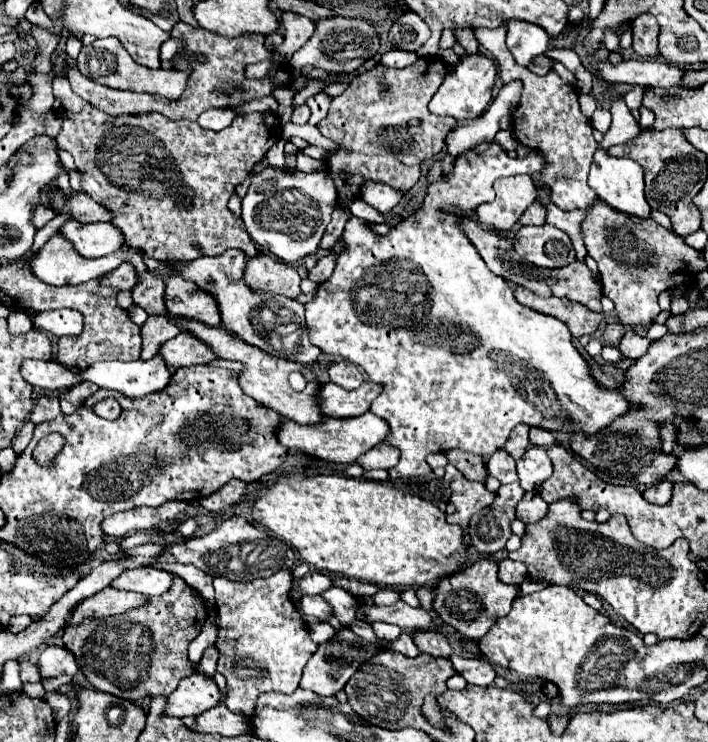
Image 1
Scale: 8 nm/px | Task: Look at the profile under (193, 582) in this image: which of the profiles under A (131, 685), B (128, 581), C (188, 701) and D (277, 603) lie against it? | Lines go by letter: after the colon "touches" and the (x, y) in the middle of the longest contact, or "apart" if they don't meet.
A: touches (193, 591)
B: touches (163, 569)
C: apart
D: touches (213, 593)

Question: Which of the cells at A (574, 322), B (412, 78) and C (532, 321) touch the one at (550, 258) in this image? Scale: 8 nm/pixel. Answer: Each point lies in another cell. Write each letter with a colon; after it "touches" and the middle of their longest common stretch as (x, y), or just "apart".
A: apart
B: apart
C: apart

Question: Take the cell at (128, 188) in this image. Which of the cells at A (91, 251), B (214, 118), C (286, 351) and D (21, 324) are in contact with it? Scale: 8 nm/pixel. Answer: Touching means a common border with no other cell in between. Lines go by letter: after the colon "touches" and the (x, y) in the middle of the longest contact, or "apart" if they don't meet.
A: touches (121, 232)
B: touches (212, 129)
C: touches (208, 255)
D: apart

